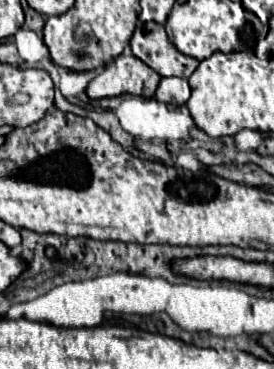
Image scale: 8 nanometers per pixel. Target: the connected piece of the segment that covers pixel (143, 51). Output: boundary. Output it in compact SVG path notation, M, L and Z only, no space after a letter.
M140 22L130 40L132 54L148 64L160 76L190 78L198 68L198 60L184 56L168 40L164 26L156 22Z

